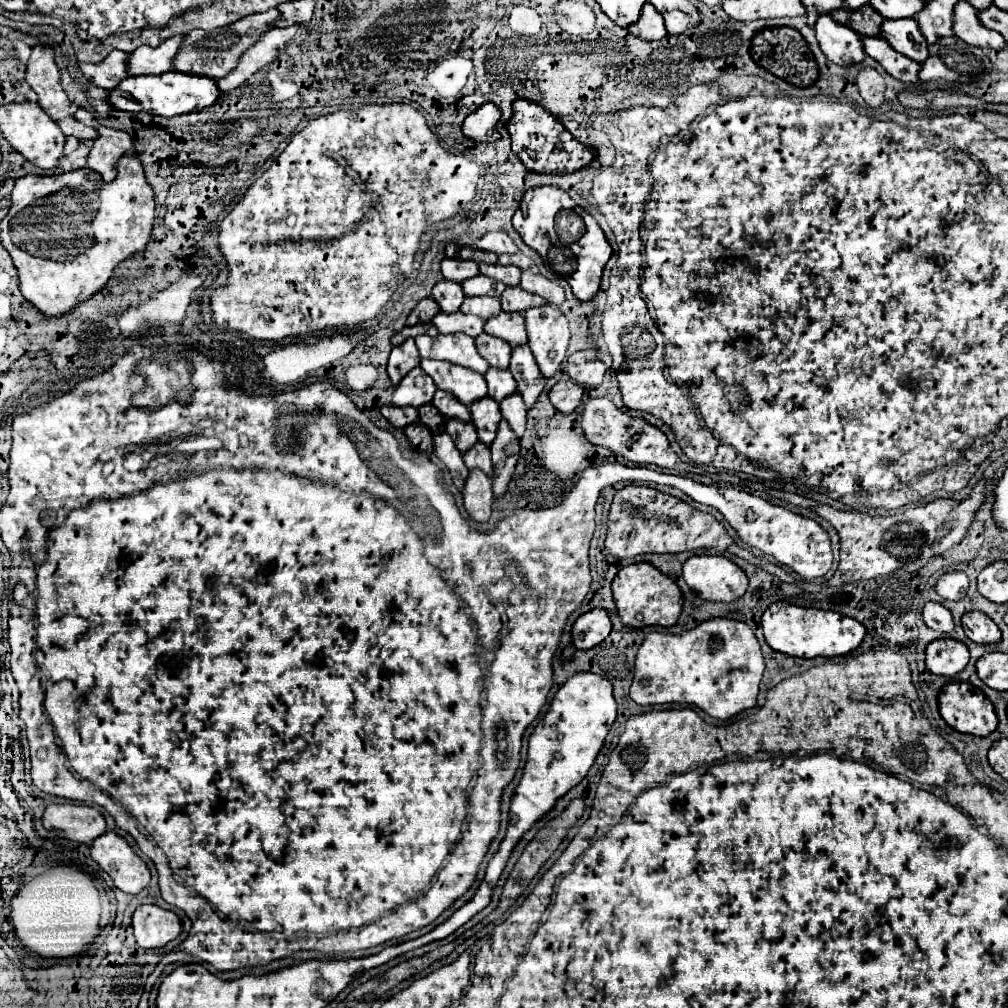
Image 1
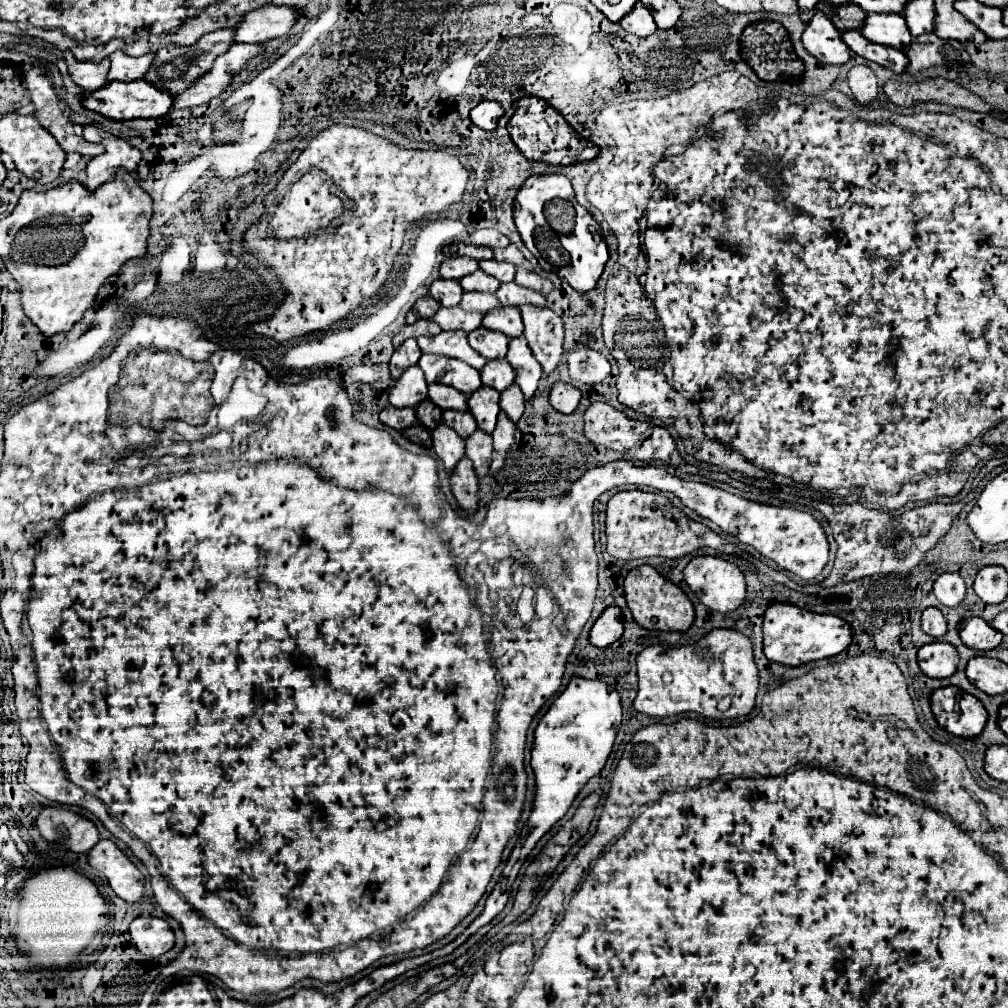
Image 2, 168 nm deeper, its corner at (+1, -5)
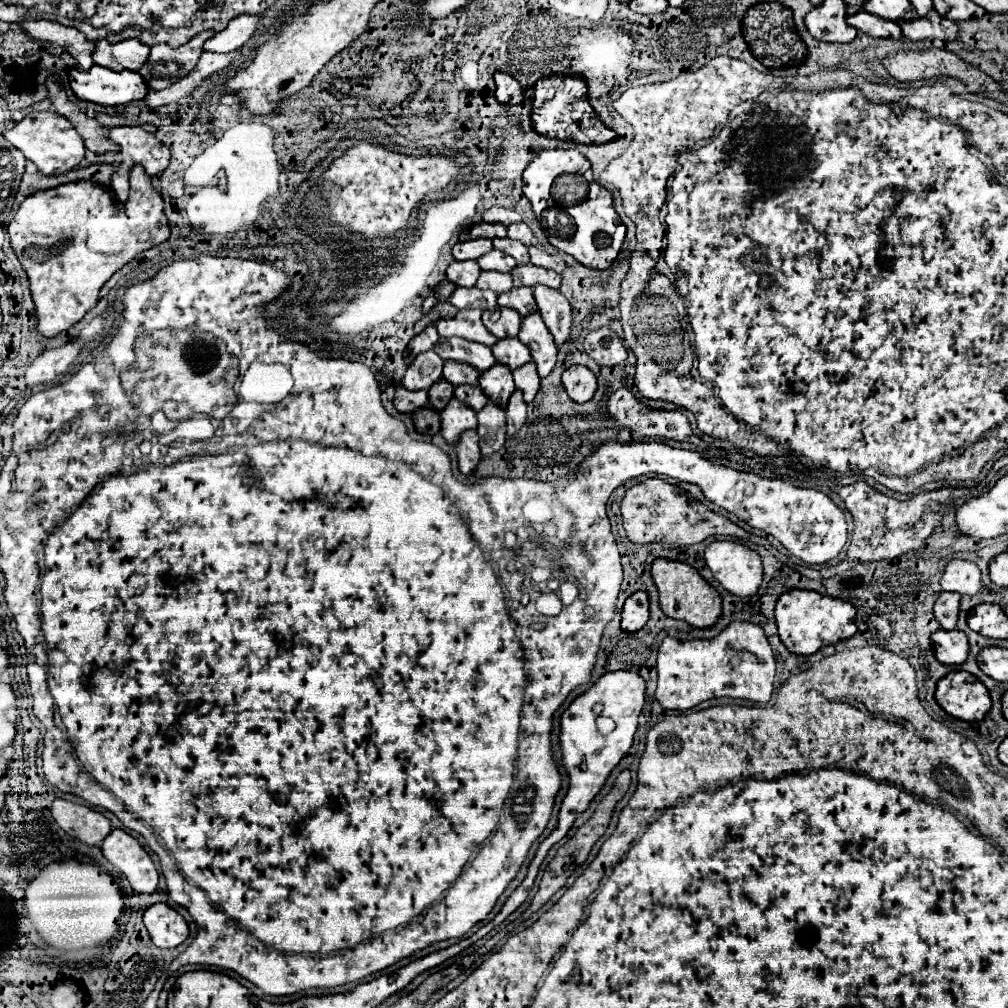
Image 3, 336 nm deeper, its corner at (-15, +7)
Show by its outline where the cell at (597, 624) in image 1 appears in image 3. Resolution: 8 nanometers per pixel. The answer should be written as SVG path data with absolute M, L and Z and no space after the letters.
M636 591L634 595L630 595L624 603L624 611L622 611L622 629L628 633L640 631L650 613L648 613L648 593L646 591Z

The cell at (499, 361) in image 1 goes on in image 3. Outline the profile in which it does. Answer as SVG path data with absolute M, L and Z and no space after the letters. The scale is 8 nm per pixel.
M506 307L483 311L482 321L488 327L488 331L494 333L498 339L516 337L522 325L522 317L514 309Z

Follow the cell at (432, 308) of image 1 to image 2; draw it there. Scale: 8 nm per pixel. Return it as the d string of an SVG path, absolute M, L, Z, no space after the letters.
M424 297L424 299L418 299L418 301L414 303L414 313L416 313L420 319L430 319L438 309L440 309L440 303L434 301L432 297Z

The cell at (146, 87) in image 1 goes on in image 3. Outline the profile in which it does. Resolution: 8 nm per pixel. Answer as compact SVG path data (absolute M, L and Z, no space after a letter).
M92 65L88 71L70 69L70 81L78 99L98 105L126 105L144 99L148 93L144 79L136 71L116 73L100 65Z

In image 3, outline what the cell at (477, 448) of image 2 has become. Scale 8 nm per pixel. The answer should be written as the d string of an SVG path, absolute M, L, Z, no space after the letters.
M488 401L484 409L476 413L478 417L478 437L480 437L480 449L482 455L492 455L496 453L504 441L506 441L506 417L504 409L500 409L496 403Z

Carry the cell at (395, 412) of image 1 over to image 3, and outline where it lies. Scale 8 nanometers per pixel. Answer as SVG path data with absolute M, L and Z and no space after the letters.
M404 387L396 389L394 395L394 407L400 413L414 413L416 409L424 407L428 403L428 393L426 391L408 391Z

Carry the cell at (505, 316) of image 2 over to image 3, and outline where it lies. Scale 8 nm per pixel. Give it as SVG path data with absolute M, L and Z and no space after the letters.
M514 287L508 293L498 295L498 307L512 307L522 317L526 317L526 315L530 315L530 313L536 311L534 293L532 293L530 287Z

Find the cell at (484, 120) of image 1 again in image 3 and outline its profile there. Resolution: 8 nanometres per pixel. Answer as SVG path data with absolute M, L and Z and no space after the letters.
M496 71L494 81L496 81L496 99L500 103L516 105L516 103L524 101L524 91L522 91L520 83L516 79L512 79L512 75L508 75L504 71Z

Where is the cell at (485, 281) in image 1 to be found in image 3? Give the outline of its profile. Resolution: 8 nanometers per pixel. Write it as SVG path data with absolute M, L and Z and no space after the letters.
M492 249L490 253L486 253L484 257L478 259L478 265L484 271L502 271L502 273L508 273L508 271L514 269L516 261L512 257L508 257L506 253L502 253L498 249Z

